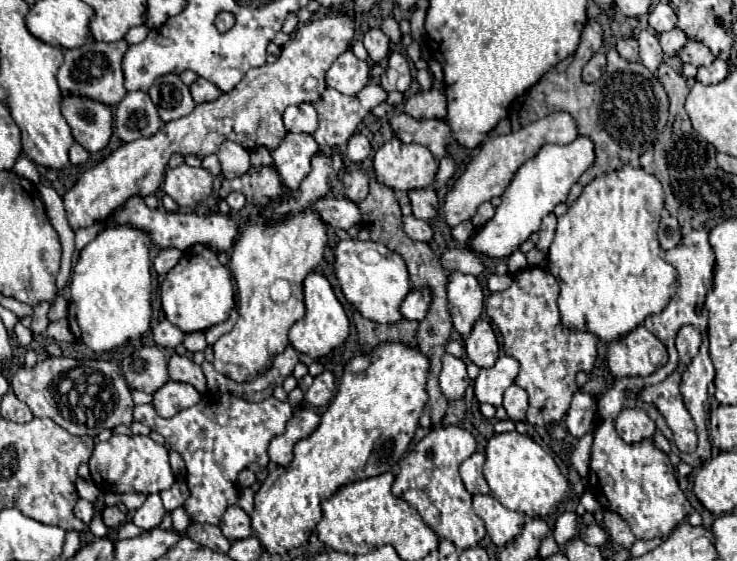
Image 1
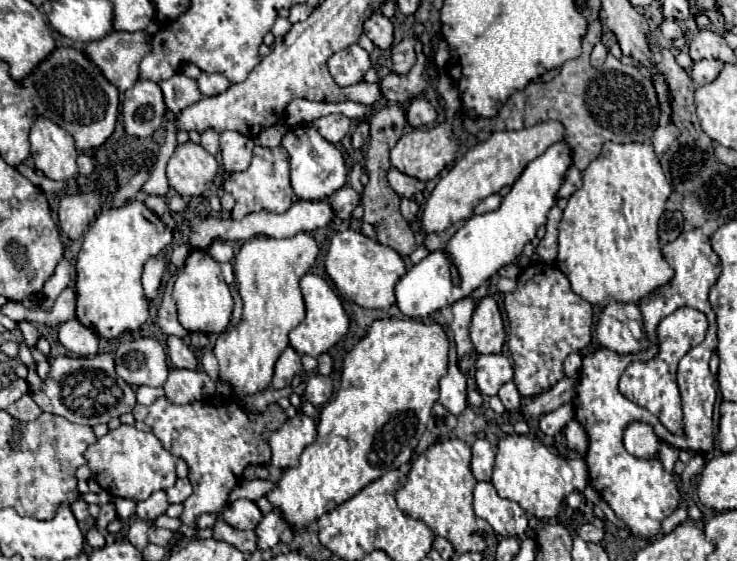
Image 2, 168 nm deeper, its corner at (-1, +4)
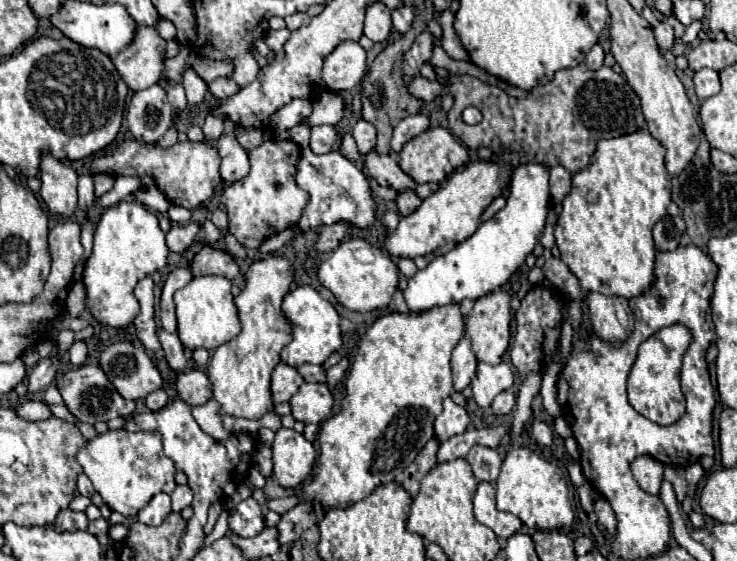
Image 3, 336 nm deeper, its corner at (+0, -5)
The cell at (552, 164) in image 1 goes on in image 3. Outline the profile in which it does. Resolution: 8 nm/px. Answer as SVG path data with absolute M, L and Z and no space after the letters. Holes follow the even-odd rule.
M521 164L513 170L509 182L509 196L505 208L501 208L491 220L483 222L477 232L457 244L447 254L437 256L425 270L419 270L409 278L409 286L403 292L411 312L429 310L443 304L459 304L465 298L477 300L497 288L501 288L511 274L525 264L525 258L533 252L541 238L549 210L549 170L543 164Z

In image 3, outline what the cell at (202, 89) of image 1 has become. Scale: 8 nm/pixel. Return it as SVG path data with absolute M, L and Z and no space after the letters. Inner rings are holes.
M217 78L217 80L213 80L213 82L209 84L209 90L211 90L211 94L213 94L215 98L225 100L225 98L237 94L241 88L239 88L239 86L235 84L235 80L231 80L231 78Z

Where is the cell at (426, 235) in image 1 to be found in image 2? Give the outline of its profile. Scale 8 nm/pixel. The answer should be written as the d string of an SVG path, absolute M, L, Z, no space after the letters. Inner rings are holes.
M402 197L402 203L400 203L400 211L402 211L402 217L404 217L408 223L414 223L414 221L418 219L420 207L418 207L414 201L410 201L410 199Z

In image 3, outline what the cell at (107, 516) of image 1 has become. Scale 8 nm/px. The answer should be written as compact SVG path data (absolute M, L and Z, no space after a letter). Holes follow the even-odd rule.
M99 518L99 520L93 520L93 522L89 522L89 528L87 528L93 536L97 536L97 538L103 538L103 536L107 536L107 532L109 532L109 522L105 520L105 518Z

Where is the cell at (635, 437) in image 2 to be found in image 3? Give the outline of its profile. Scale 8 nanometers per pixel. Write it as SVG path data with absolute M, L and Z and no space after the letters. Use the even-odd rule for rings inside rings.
M639 456L633 460L631 464L633 476L637 480L637 484L653 496L659 496L659 488L663 482L663 464L653 460L651 456Z

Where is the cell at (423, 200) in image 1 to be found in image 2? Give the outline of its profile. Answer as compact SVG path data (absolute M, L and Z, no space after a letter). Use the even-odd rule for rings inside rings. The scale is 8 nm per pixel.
M390 169L388 171L388 183L390 187L400 195L400 197L414 197L418 193L422 193L426 189L426 185L414 177L408 177L396 169Z

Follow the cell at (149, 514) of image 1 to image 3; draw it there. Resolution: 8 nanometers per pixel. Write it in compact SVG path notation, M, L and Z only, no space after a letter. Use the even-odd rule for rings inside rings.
M159 492L151 498L151 502L139 512L139 522L147 526L159 526L171 514L171 498L165 492Z

